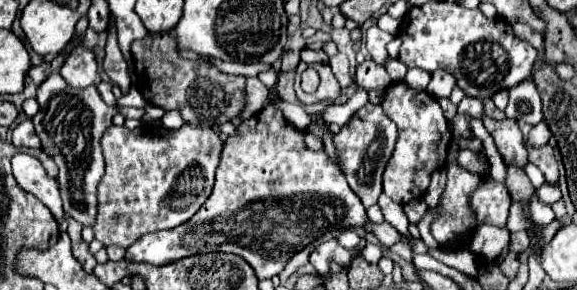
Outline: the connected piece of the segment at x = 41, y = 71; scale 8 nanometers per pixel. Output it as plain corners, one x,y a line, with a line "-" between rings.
43,62
43,64
39,64
39,66
31,66
31,68
29,68
29,76
31,76
33,84
39,86
39,84
49,76
49,74
47,74
47,62

